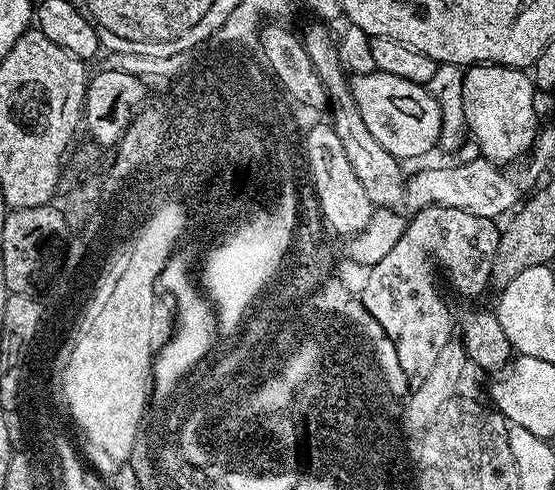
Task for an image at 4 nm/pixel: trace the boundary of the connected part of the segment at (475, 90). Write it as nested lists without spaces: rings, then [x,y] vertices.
[[[479,63],[470,66],[463,77],[463,117],[471,139],[477,142],[480,158],[498,165],[513,165],[516,159],[524,160],[532,152],[539,134],[537,127],[538,88],[532,74],[520,67],[504,67],[498,63]]]

